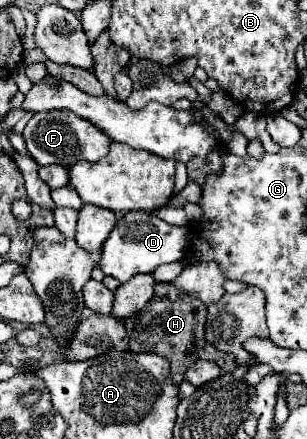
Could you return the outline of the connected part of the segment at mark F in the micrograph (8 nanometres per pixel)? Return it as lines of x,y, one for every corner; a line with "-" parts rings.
43,111
35,113
23,131
23,139
29,155
37,165
61,165
71,167
77,161
99,161
109,153
111,139
91,121
71,113
71,111

